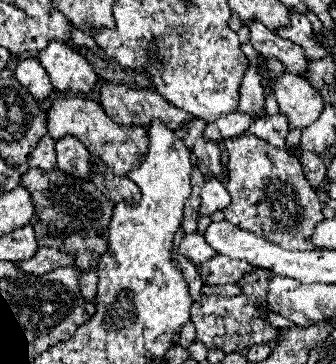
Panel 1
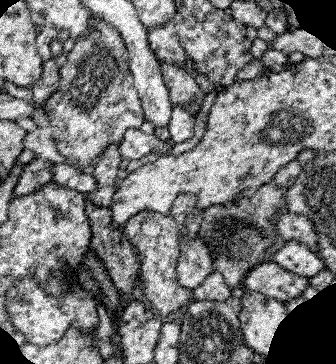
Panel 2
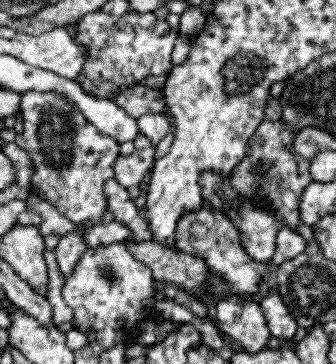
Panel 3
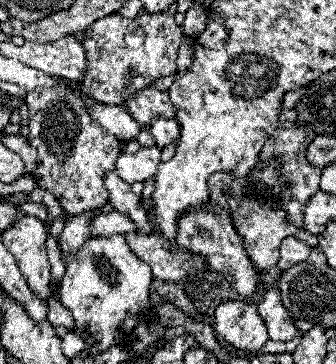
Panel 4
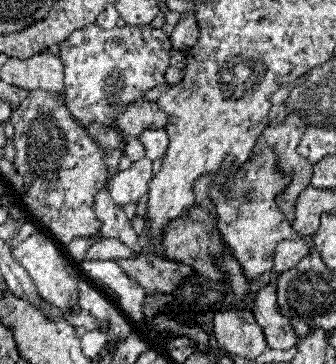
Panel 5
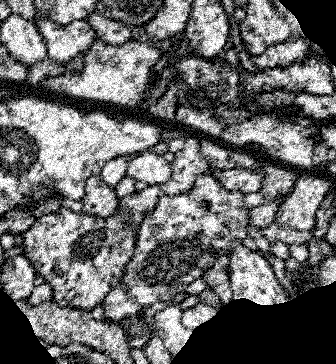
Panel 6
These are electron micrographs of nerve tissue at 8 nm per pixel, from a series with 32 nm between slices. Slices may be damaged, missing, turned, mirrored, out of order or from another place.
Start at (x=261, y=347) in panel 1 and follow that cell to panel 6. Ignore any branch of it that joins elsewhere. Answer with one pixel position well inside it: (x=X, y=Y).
(x=42, y=293)

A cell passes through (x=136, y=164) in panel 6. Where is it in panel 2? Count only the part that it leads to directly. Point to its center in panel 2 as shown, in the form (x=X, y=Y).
(x=136, y=145)

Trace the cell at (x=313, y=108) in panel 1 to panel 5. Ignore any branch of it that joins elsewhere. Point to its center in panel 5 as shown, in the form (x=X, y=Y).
(x=40, y=254)

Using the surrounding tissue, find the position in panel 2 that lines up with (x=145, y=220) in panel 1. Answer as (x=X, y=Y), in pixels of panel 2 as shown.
(x=192, y=180)

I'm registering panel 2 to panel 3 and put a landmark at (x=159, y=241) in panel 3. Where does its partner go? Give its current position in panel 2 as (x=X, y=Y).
(x=114, y=212)

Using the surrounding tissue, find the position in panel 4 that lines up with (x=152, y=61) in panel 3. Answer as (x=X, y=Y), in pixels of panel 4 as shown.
(x=159, y=62)

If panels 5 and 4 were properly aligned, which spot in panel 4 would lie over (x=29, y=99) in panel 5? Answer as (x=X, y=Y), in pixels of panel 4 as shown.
(x=46, y=82)

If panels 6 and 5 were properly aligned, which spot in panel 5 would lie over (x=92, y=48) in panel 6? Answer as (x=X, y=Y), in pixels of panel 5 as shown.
(x=288, y=227)

